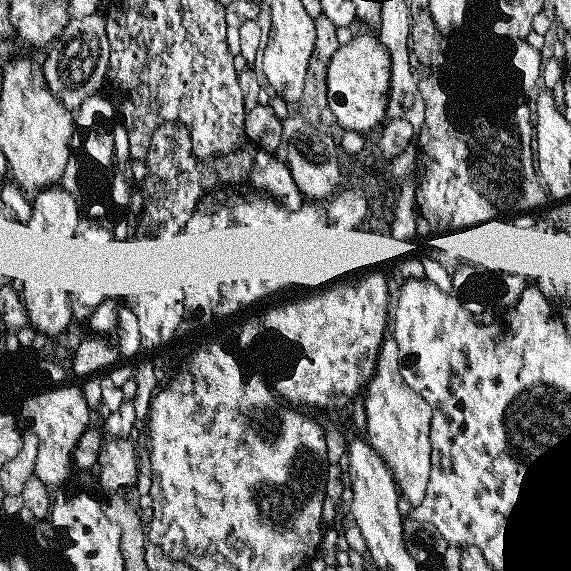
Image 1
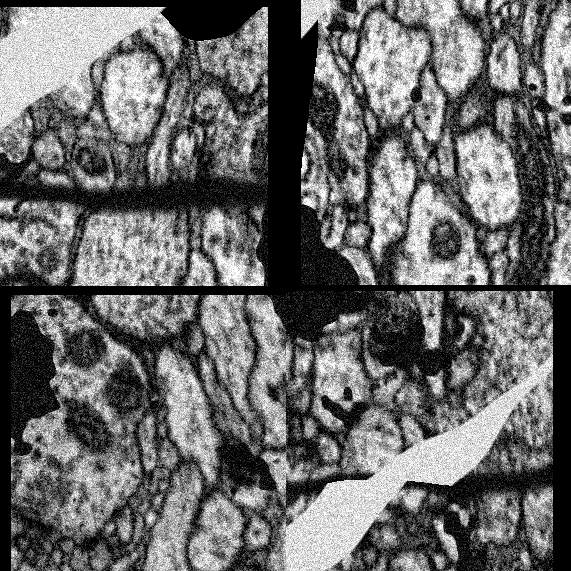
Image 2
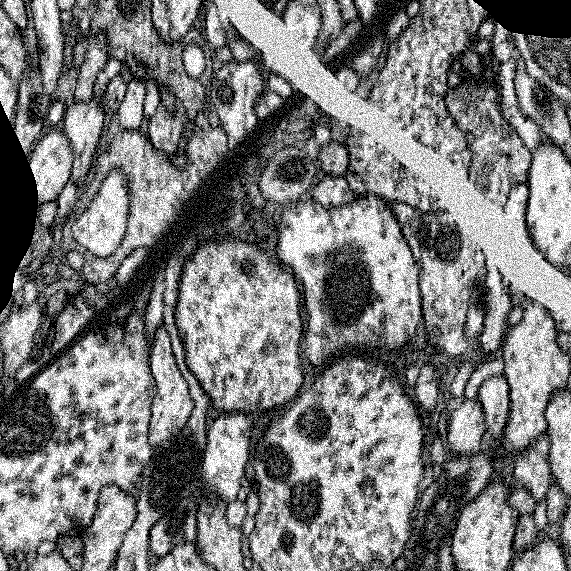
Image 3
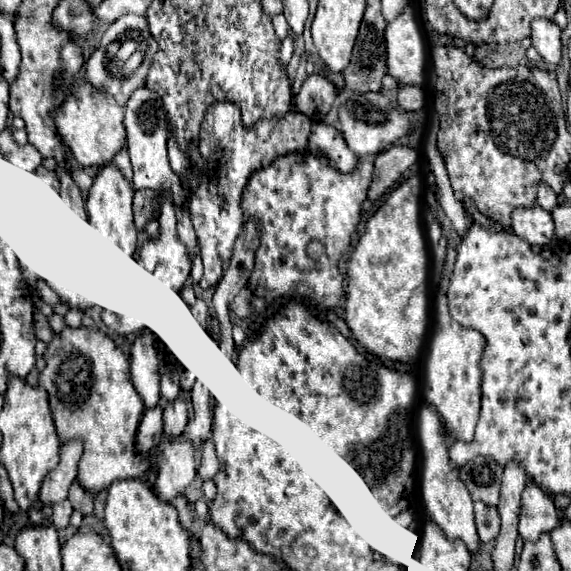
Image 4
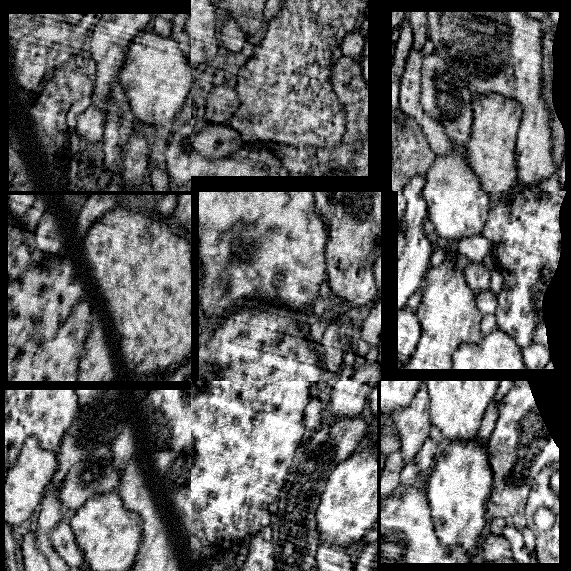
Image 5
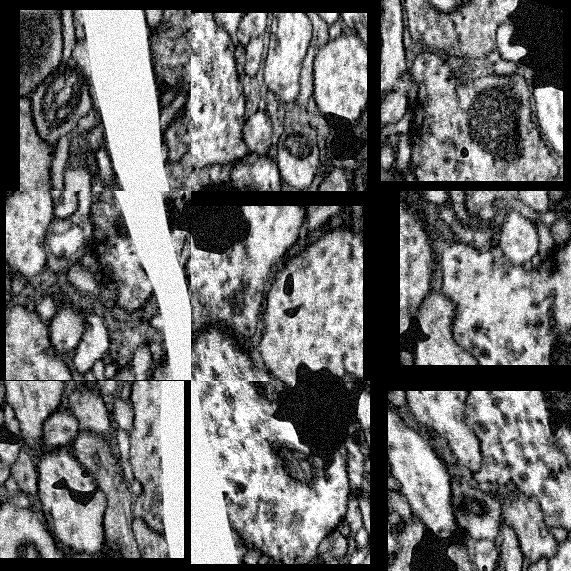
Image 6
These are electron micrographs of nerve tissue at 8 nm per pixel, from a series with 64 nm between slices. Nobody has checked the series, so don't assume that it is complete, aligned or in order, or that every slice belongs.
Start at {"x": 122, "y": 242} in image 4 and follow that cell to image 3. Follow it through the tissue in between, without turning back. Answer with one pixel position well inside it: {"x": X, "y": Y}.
{"x": 558, "y": 218}

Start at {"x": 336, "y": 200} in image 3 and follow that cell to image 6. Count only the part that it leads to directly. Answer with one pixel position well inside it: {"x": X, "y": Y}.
{"x": 260, "y": 174}

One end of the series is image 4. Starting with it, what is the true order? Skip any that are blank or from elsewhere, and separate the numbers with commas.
4, 1, 6, 2, 5, 3

